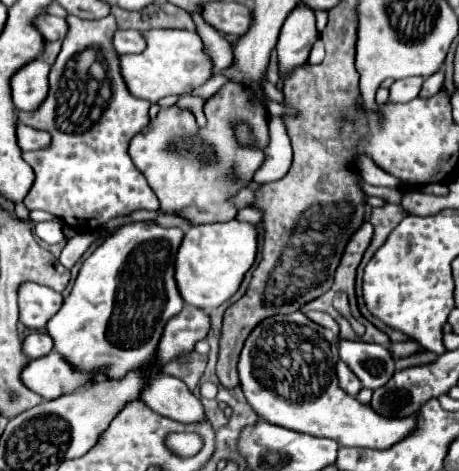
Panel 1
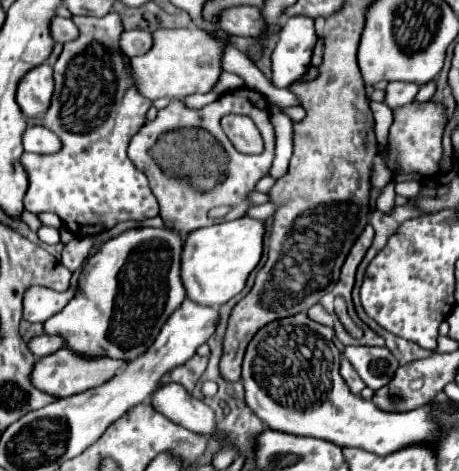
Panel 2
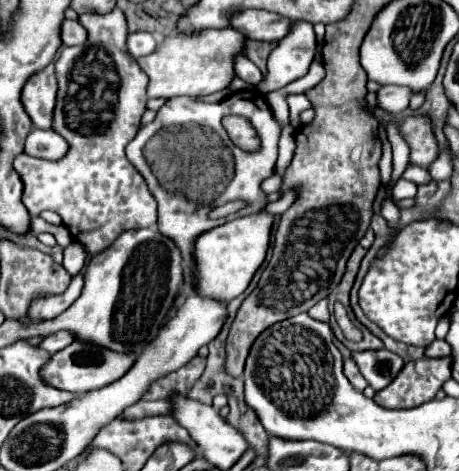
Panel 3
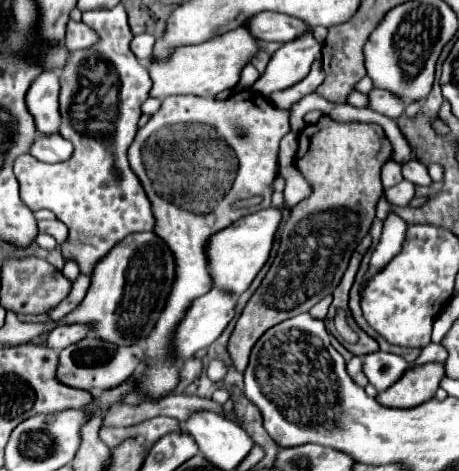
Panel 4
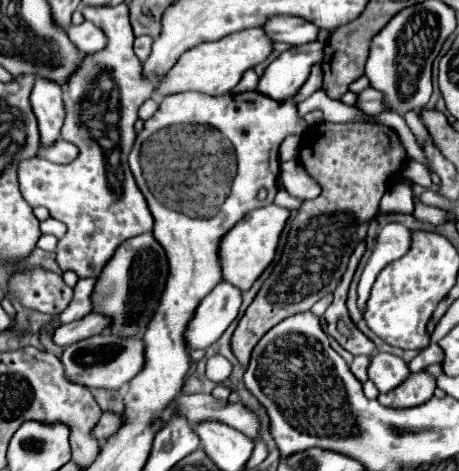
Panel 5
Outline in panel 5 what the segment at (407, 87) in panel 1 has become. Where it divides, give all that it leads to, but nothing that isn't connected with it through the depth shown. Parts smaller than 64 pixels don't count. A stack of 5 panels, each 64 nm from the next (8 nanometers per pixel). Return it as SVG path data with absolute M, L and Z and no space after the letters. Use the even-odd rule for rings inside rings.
M366 88L364 92L358 94L358 104L356 104L362 112L374 116L374 114L380 114L380 112L386 112L388 106L384 102L384 94L374 90L374 88Z

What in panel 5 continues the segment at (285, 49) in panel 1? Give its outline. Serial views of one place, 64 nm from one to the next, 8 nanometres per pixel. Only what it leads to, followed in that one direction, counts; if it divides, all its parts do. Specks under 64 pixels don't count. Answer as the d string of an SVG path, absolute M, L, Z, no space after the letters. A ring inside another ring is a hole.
M308 42L282 52L264 70L256 90L272 100L282 102L296 94L310 74L310 68L324 58L324 44Z

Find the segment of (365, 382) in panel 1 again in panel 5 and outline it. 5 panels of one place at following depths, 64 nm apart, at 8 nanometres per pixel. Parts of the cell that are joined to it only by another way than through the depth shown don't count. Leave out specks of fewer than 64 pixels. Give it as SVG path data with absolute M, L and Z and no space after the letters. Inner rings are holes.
M374 354L368 366L368 378L376 384L380 392L396 388L410 374L408 364L394 354Z

